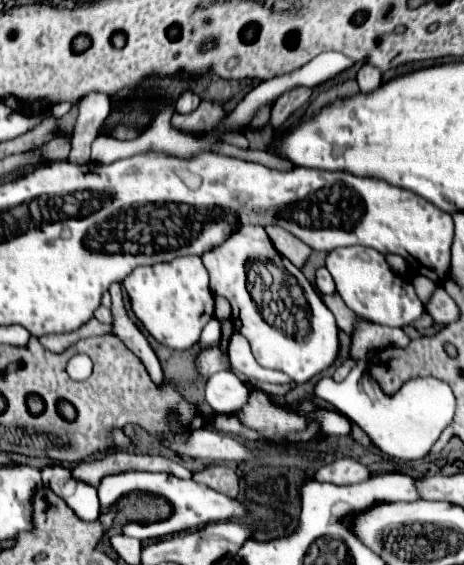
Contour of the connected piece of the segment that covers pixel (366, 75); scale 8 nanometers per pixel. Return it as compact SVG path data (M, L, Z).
M366 64L358 70L358 86L360 86L362 94L374 92L376 88L380 88L380 84L382 84L382 74L378 68Z

